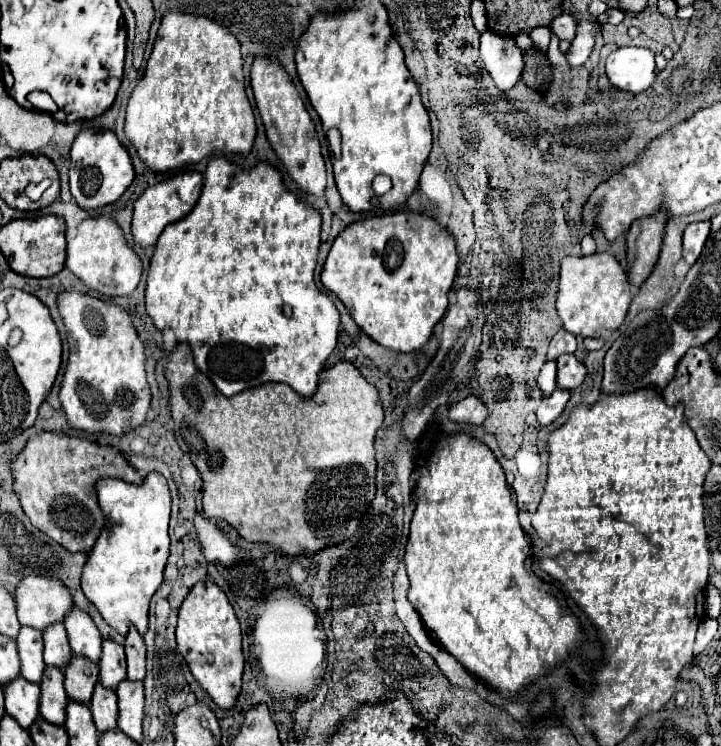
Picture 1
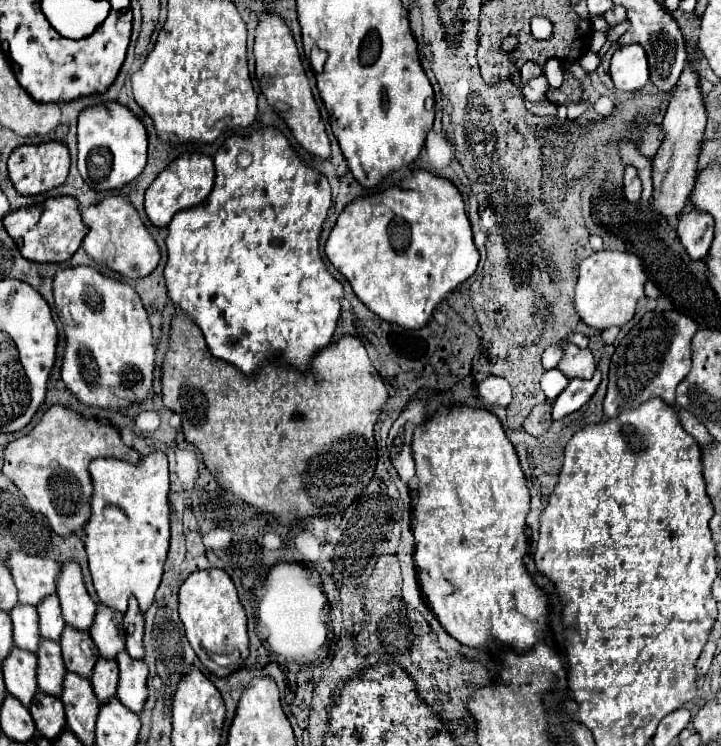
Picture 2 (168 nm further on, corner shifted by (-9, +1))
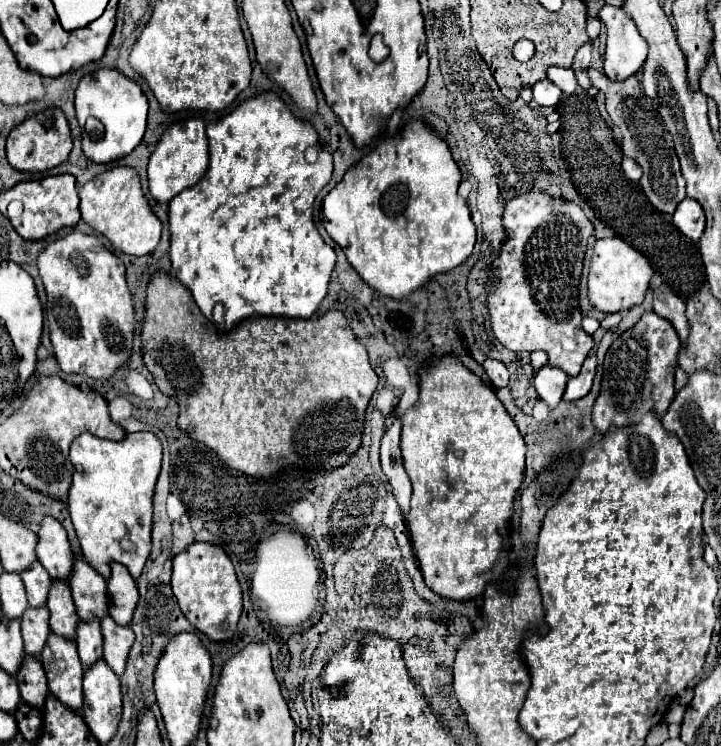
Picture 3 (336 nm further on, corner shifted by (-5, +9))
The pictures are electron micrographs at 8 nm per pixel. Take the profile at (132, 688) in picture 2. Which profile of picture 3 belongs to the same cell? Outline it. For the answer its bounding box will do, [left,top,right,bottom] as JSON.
[100,617,134,677]

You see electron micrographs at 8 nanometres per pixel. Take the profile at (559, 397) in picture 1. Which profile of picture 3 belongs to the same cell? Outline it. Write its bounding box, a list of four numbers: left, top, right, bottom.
[564,355,596,401]

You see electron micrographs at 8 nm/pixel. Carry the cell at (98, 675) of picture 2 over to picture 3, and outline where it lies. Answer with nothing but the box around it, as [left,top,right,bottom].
[76,621,104,669]

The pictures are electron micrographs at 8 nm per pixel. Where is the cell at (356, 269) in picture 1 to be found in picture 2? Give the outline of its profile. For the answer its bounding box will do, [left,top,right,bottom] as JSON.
[326,169,478,329]

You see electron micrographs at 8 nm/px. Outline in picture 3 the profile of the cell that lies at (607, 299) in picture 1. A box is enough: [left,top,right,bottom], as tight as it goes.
[588,239,654,313]

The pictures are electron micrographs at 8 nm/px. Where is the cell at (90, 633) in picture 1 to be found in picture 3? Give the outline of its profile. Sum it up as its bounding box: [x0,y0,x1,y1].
[36,517,74,583]

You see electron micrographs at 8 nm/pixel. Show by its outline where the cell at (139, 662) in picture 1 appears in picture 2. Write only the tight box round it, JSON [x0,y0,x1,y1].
[124,597,144,659]

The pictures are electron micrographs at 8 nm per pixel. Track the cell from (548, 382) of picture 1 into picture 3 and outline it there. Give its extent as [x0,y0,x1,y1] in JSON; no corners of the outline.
[534,365,568,407]

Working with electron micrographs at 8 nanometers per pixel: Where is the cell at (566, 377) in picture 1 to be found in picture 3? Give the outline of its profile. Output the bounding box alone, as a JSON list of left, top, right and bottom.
[486,191,594,377]

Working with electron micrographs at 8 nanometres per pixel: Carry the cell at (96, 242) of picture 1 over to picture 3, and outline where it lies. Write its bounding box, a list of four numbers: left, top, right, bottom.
[80,167,160,257]

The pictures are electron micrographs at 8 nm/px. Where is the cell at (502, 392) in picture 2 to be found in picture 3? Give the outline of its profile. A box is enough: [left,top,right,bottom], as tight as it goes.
[482,359,508,387]

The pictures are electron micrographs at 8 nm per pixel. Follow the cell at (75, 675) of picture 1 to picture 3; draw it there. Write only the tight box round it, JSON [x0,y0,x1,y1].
[48,581,80,641]

